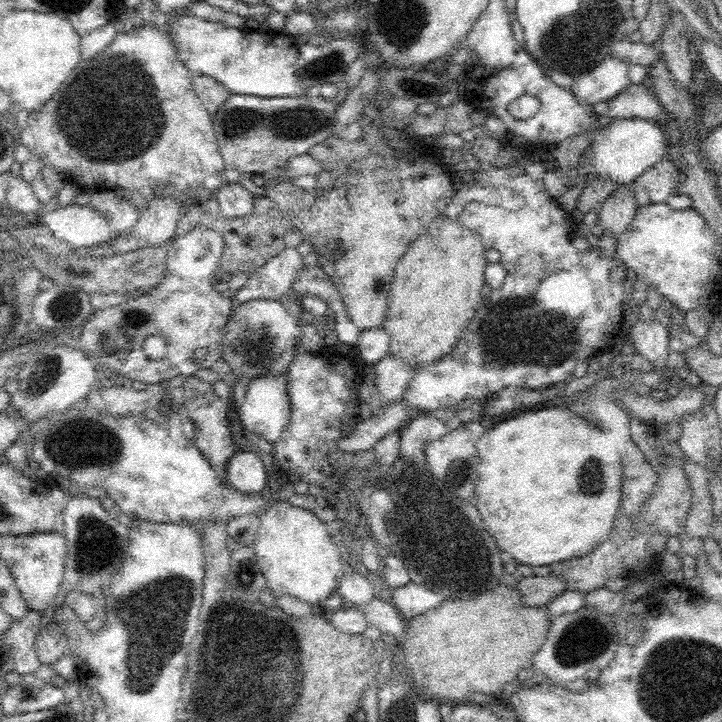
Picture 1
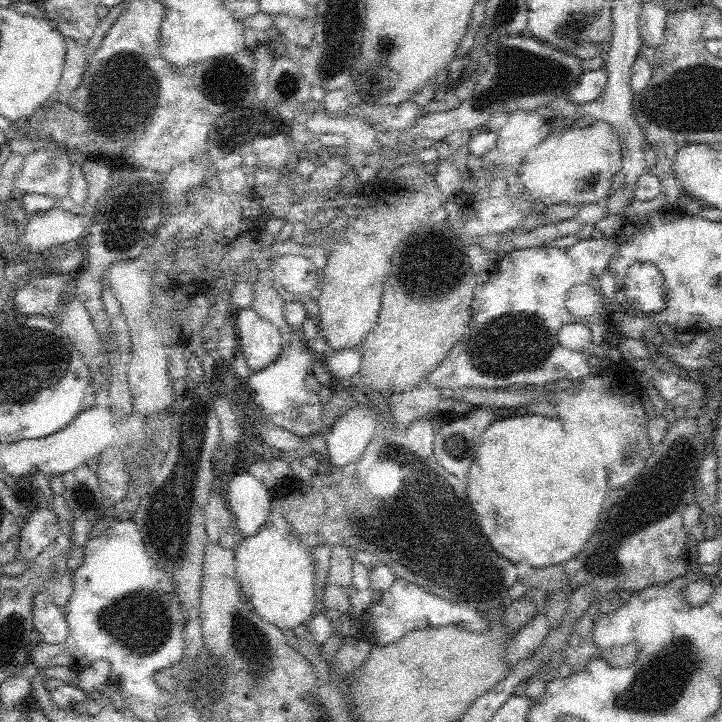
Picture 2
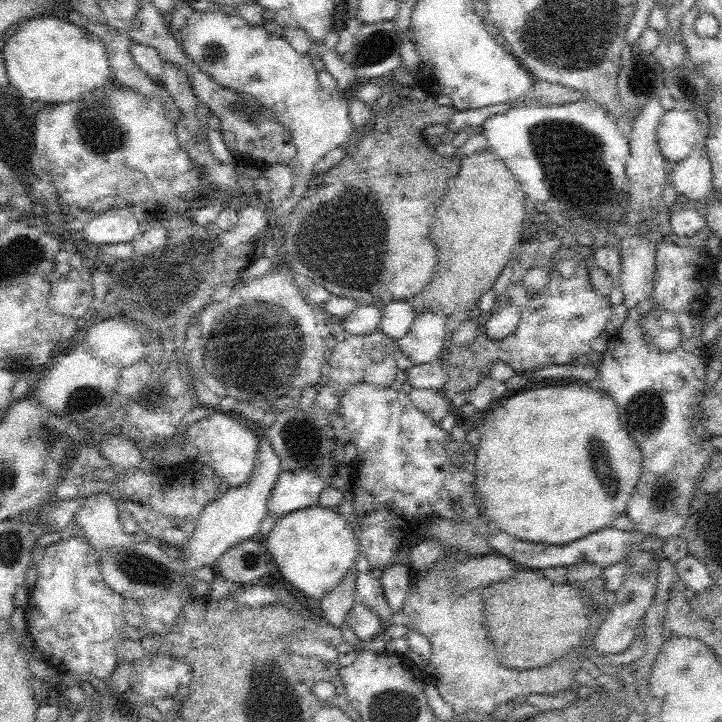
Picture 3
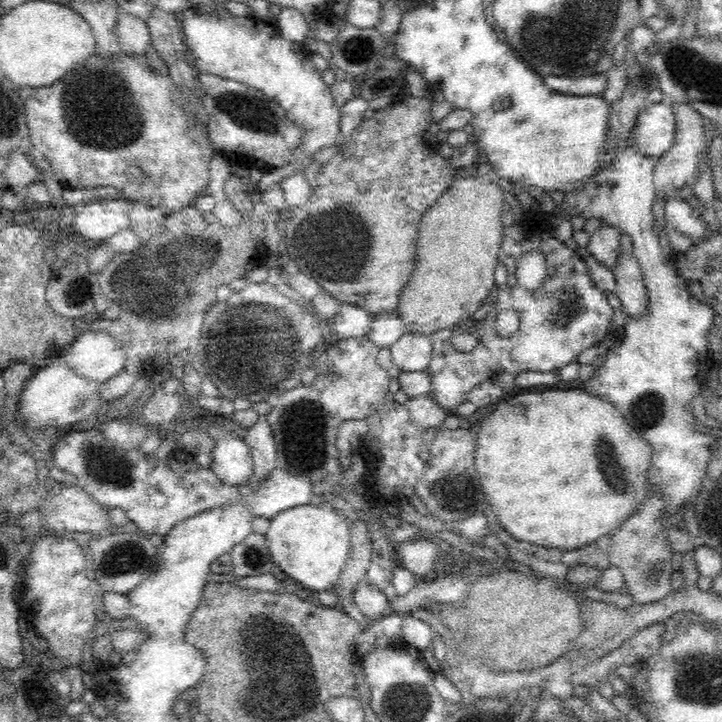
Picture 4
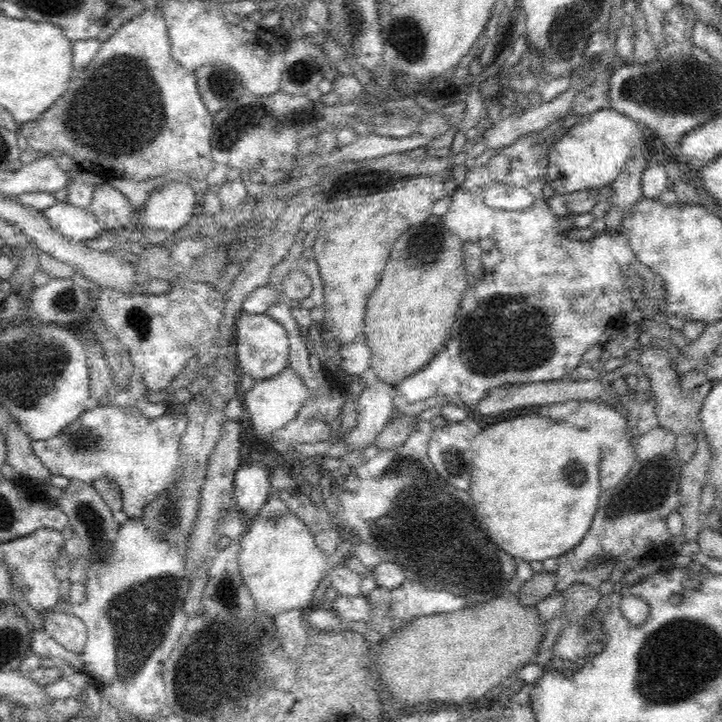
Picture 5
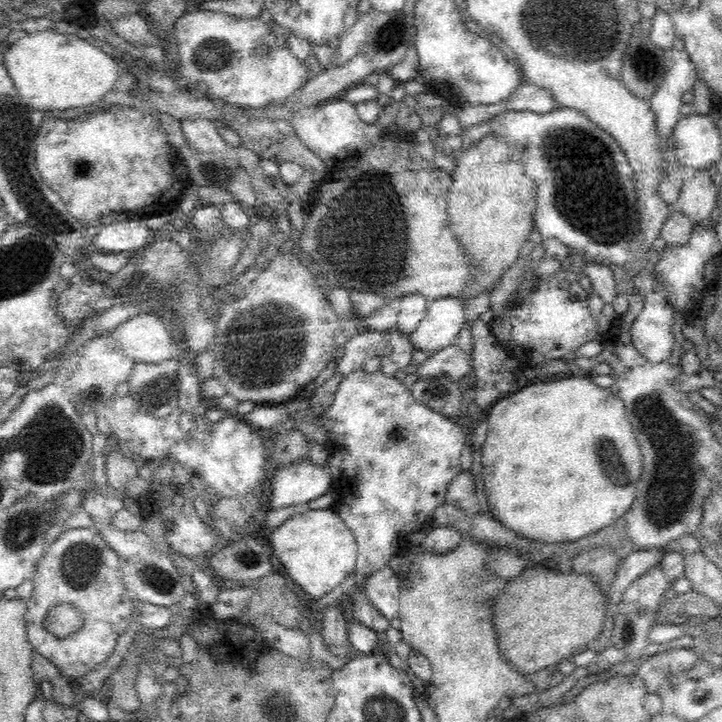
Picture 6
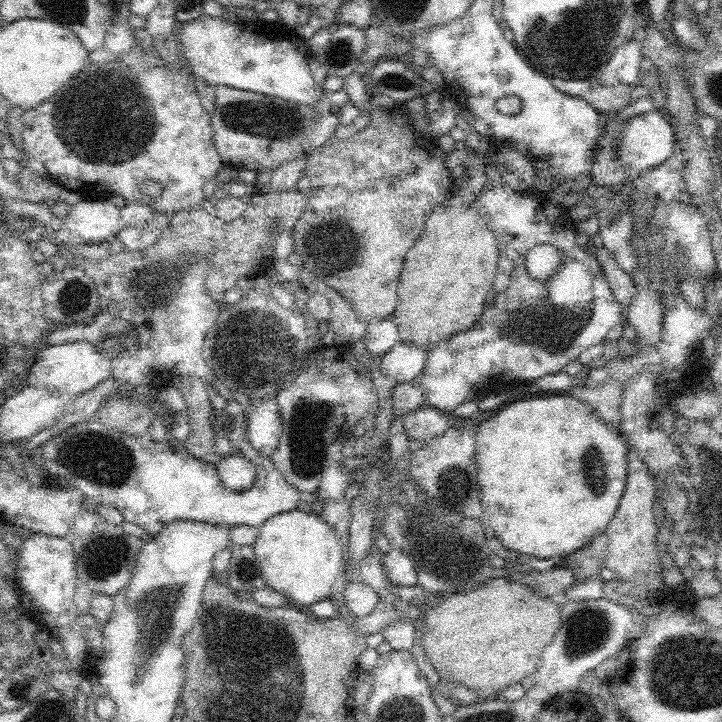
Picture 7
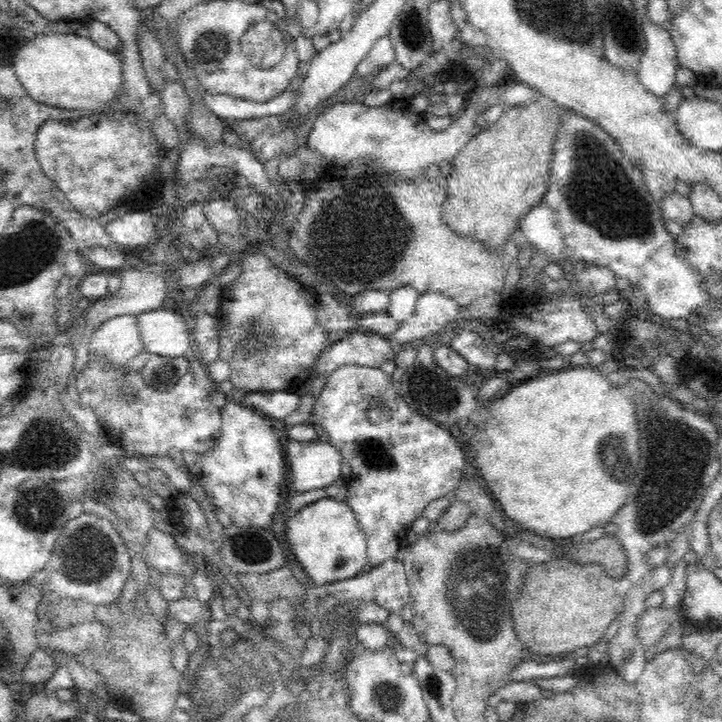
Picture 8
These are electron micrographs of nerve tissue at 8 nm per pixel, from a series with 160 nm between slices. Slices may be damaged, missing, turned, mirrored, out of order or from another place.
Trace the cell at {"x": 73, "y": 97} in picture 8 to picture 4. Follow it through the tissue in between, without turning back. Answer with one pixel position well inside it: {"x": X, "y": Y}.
{"x": 36, "y": 43}

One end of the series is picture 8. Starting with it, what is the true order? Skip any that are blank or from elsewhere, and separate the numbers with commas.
8, 6, 3, 4, 7, 1, 5, 2

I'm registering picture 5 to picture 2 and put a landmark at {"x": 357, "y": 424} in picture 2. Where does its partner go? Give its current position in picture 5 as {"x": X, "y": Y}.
{"x": 360, "y": 429}

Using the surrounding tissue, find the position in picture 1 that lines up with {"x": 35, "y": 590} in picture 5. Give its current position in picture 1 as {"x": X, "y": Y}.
{"x": 32, "y": 594}

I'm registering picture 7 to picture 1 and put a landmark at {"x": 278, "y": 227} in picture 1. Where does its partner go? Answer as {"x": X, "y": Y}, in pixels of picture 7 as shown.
{"x": 275, "y": 228}

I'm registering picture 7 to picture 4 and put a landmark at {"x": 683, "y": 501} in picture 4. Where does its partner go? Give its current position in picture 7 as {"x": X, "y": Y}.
{"x": 667, "y": 502}

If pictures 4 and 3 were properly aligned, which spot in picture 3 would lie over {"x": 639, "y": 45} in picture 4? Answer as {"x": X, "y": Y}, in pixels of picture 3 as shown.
{"x": 641, "y": 54}

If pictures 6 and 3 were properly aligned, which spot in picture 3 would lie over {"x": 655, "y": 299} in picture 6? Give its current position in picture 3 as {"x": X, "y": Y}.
{"x": 660, "y": 287}

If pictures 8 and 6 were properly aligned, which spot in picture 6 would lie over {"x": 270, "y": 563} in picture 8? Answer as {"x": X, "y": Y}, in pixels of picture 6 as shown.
{"x": 263, "y": 565}

